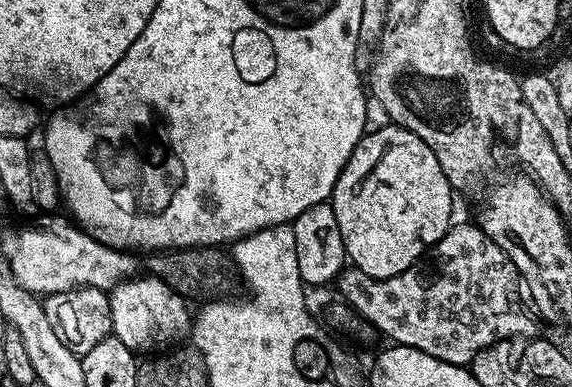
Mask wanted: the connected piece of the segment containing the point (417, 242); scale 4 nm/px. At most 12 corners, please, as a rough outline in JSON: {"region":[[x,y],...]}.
{"region":[[366,133],[331,198],[345,256],[408,274],[454,220],[435,151]]}

